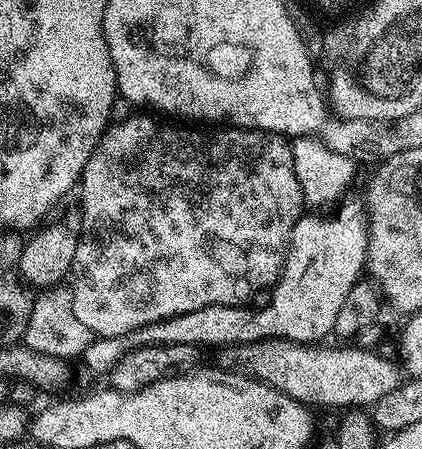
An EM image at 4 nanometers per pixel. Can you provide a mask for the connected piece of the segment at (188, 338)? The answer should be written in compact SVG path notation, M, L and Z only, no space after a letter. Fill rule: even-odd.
M304 213L296 221L290 234L290 243L286 247L286 257L282 260L282 271L278 275L278 282L270 291L270 304L257 308L249 315L245 306L221 307L212 305L204 309L196 309L192 313L180 313L176 317L168 317L156 321L147 327L129 331L116 337L95 338L94 343L88 345L87 351L81 356L81 362L86 362L94 371L108 373L118 360L119 356L137 347L150 347L151 345L188 345L193 348L214 347L220 349L236 343L257 343L264 339L287 339L293 343L317 344L327 334L334 330L336 313L340 313L340 305L344 305L344 297L359 282L366 264L366 224L345 223L342 219L321 219L321 214Z

